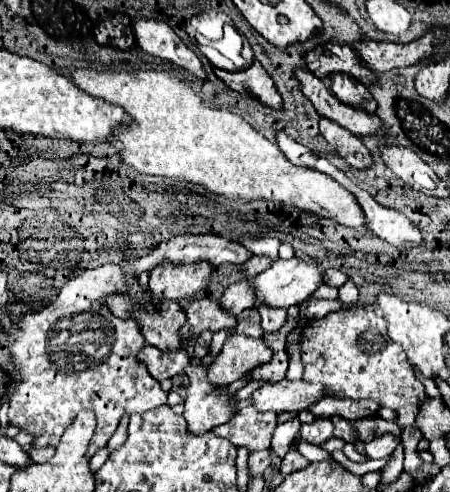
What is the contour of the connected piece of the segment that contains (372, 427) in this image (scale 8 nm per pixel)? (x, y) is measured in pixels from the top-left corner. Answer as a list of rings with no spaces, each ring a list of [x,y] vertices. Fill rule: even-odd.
[[[364,417],[364,419],[354,421],[354,429],[356,429],[356,435],[364,443],[368,443],[368,441],[372,441],[376,437],[376,423],[374,423],[372,417]]]

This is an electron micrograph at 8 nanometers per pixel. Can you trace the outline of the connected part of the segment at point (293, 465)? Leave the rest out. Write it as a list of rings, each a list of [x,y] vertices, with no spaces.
[[[290,449],[288,451],[288,455],[284,457],[284,461],[282,461],[282,465],[280,465],[280,469],[282,469],[282,473],[284,475],[288,475],[288,473],[294,473],[294,471],[300,471],[300,469],[304,469],[304,467],[308,467],[308,459],[306,457],[302,457],[296,449]]]

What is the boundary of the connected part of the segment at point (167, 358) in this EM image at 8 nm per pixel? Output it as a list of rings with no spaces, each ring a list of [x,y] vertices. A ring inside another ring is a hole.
[[[144,345],[138,353],[138,361],[146,365],[148,373],[156,381],[164,381],[164,379],[172,379],[176,373],[180,373],[188,365],[188,353],[184,349],[160,351],[152,345]]]

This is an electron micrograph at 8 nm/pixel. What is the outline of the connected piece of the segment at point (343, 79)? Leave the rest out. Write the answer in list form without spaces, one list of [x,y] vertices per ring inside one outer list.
[[[336,73],[330,75],[330,91],[344,103],[344,105],[352,105],[352,107],[360,107],[362,95],[358,91],[354,91],[354,87],[364,87],[362,83],[358,83],[354,77],[344,75],[344,73]]]

